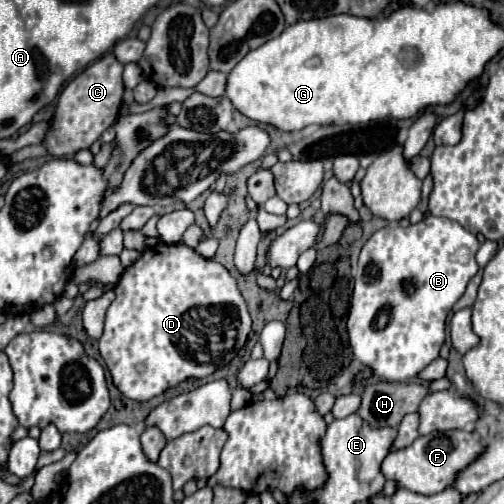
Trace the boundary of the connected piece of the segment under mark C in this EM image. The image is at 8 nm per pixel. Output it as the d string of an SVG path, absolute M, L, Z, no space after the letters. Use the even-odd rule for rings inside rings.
M105 54L97 62L89 64L79 76L75 76L59 94L55 114L49 122L43 146L47 154L65 158L73 156L77 150L89 148L111 124L115 124L123 100L123 66L113 54Z

